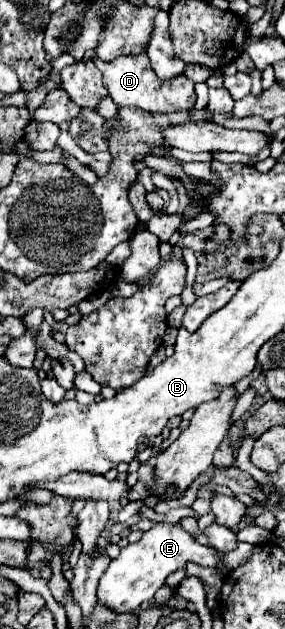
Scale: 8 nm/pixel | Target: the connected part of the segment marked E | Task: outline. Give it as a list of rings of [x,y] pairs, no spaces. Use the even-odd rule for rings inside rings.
[[[156,523],[150,531],[144,533],[144,537],[140,541],[126,545],[120,551],[118,559],[110,561],[110,565],[98,585],[98,601],[102,605],[108,605],[110,609],[116,609],[118,613],[134,611],[142,605],[142,601],[148,601],[154,597],[154,593],[164,585],[164,581],[170,573],[186,567],[186,563],[192,561],[202,567],[214,567],[218,561],[224,561],[224,565],[228,569],[236,569],[250,559],[252,551],[254,551],[254,545],[238,542],[236,551],[222,555],[222,553],[210,551],[208,547],[202,547],[200,543],[196,543],[194,537],[180,523],[178,525]]]

